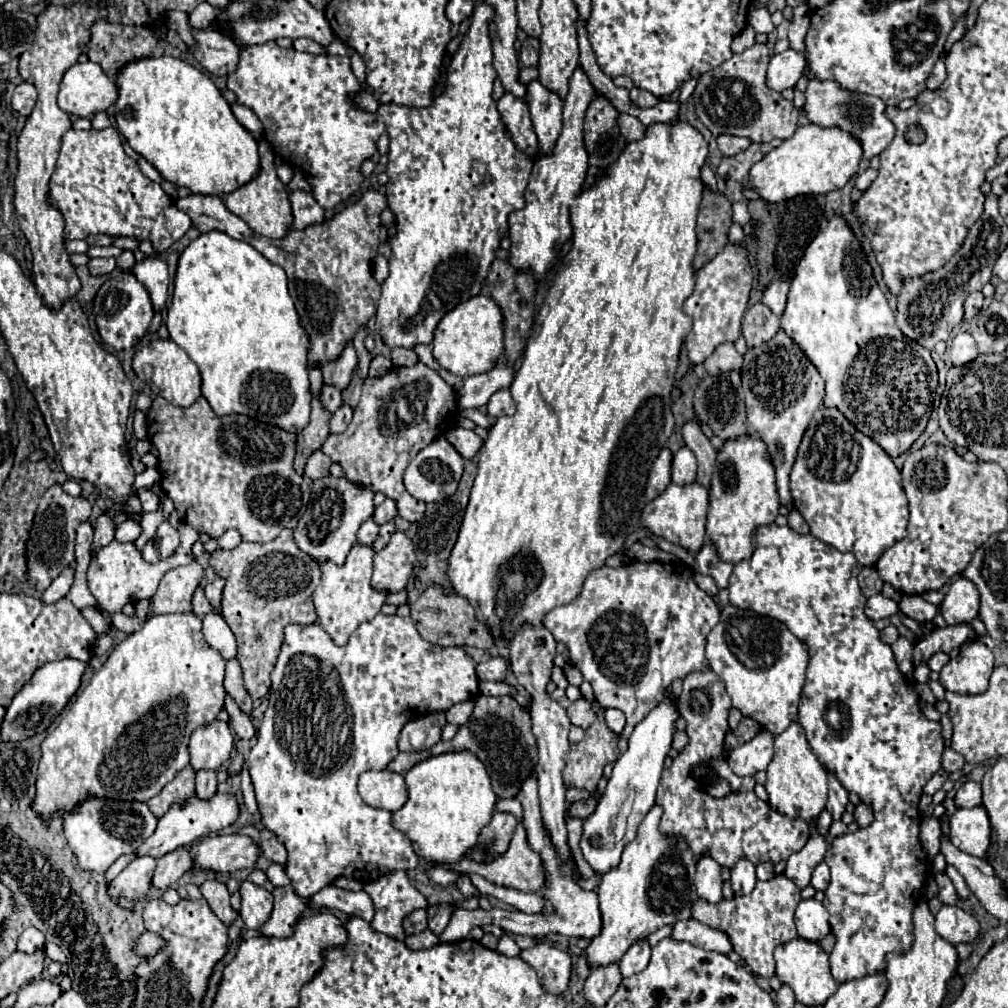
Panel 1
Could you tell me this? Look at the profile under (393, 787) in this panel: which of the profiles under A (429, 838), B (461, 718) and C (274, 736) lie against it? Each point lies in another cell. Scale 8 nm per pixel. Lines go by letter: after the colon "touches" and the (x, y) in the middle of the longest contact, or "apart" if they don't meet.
A: touches (407, 794)
B: apart
C: touches (361, 796)

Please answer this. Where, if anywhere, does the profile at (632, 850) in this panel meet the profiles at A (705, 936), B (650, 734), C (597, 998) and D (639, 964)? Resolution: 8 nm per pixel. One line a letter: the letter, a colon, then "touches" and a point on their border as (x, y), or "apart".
A: touches (681, 920)
B: touches (630, 841)
C: touches (604, 965)
D: touches (629, 947)

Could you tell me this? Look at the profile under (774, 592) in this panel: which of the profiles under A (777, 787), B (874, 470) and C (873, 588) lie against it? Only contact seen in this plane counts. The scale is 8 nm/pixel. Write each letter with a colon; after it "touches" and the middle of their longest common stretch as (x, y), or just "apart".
A: touches (811, 746)
B: touches (836, 549)
C: touches (859, 584)

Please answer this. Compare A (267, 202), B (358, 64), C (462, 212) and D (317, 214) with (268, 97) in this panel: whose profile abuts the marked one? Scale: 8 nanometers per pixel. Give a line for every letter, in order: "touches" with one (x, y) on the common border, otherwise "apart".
A: touches (270, 146)
B: touches (353, 73)
C: touches (383, 120)
D: touches (317, 202)

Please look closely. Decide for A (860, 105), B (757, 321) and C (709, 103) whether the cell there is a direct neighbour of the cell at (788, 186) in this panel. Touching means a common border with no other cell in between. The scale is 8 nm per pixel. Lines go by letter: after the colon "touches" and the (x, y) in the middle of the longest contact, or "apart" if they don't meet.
A: touches (841, 129)
B: apart
C: touches (793, 134)

